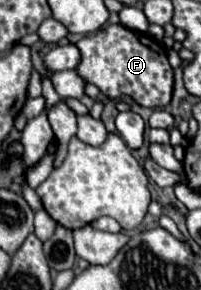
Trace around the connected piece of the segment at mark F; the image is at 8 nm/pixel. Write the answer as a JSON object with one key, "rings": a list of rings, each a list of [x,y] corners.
{"rings":[[[107,25],[95,35],[87,35],[75,43],[81,51],[77,73],[101,89],[113,101],[121,97],[133,99],[141,107],[165,107],[173,95],[173,67],[167,61],[165,49],[149,33],[131,31],[123,25]]]}

